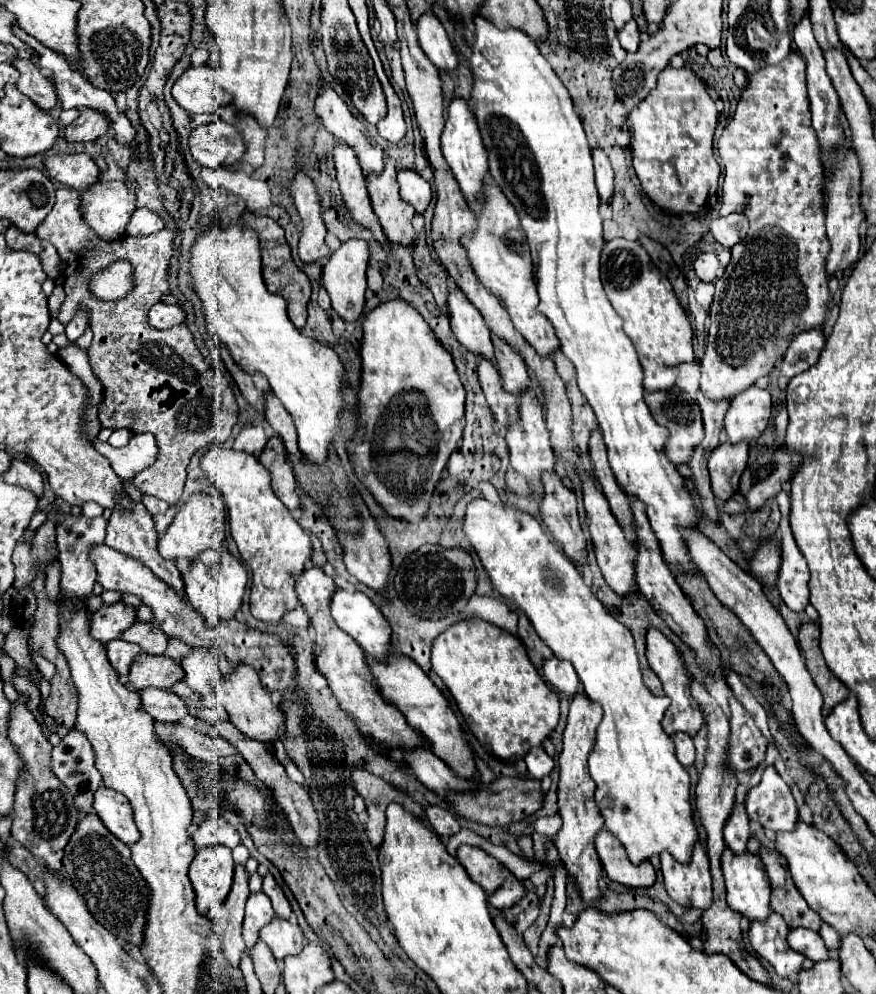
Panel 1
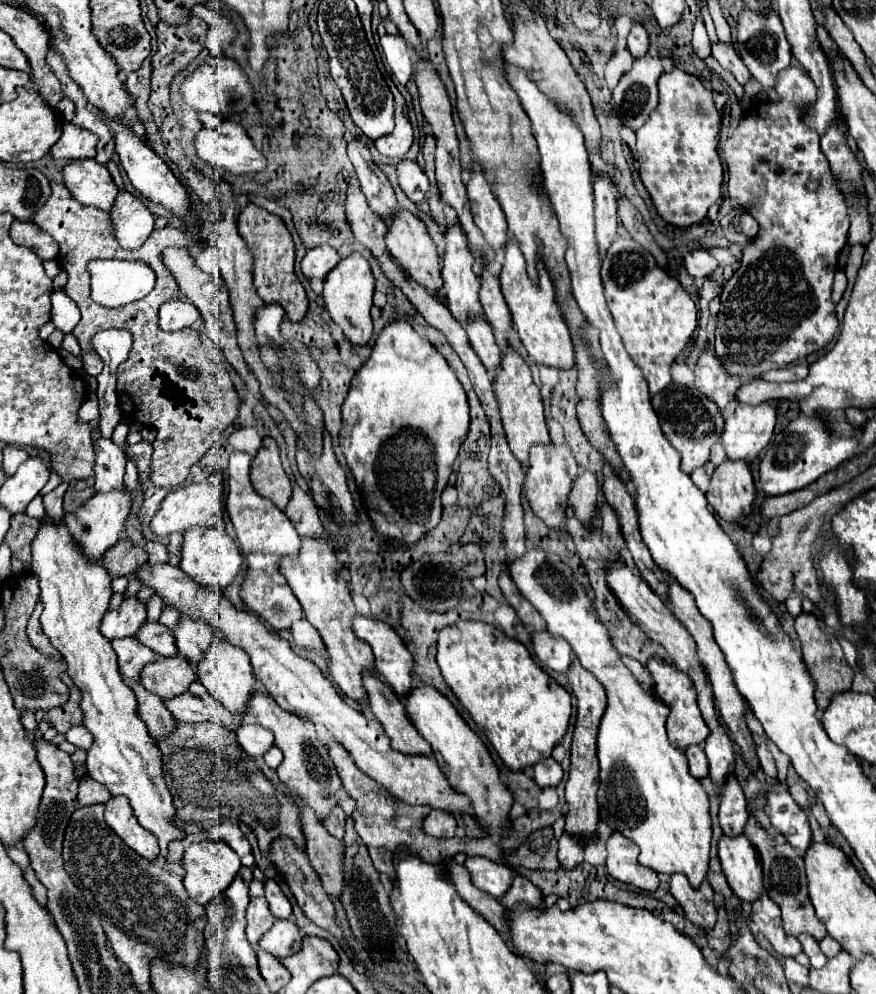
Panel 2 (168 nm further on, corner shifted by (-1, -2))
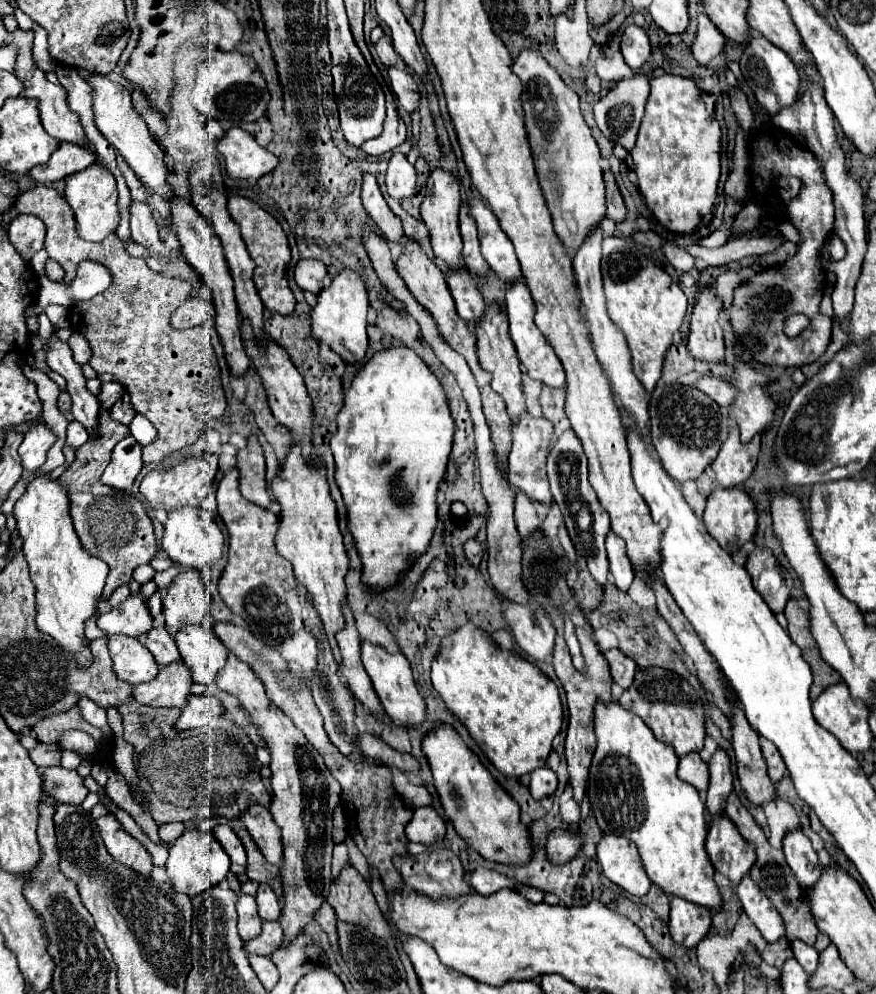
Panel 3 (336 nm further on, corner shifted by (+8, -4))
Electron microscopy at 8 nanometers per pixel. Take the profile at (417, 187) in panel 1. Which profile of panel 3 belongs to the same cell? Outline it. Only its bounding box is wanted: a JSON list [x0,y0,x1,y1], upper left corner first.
[387,153,415,201]

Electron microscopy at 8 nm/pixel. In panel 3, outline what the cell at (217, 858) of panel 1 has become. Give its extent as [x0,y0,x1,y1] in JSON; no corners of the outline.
[165,829,229,897]

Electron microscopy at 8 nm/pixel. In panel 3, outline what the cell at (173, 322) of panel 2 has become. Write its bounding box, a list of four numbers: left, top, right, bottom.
[171,297,213,329]

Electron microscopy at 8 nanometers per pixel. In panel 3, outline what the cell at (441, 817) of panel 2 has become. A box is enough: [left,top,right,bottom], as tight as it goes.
[405,807,445,843]

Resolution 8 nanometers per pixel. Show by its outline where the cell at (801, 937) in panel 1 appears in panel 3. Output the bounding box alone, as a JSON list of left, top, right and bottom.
[791,941,819,975]

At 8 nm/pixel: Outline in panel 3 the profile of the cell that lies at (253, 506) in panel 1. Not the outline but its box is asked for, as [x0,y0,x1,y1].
[217,471,303,647]

